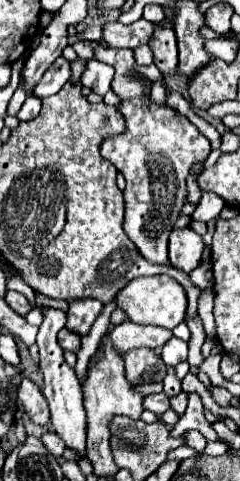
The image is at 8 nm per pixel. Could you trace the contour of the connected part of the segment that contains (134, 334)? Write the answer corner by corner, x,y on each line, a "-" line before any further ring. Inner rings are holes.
124,321
122,325
116,325
110,329
108,339
112,341
112,347
116,353
124,355
130,349
136,347
162,347
168,339
172,337
170,329
164,327
144,327
144,325
136,325
132,321

